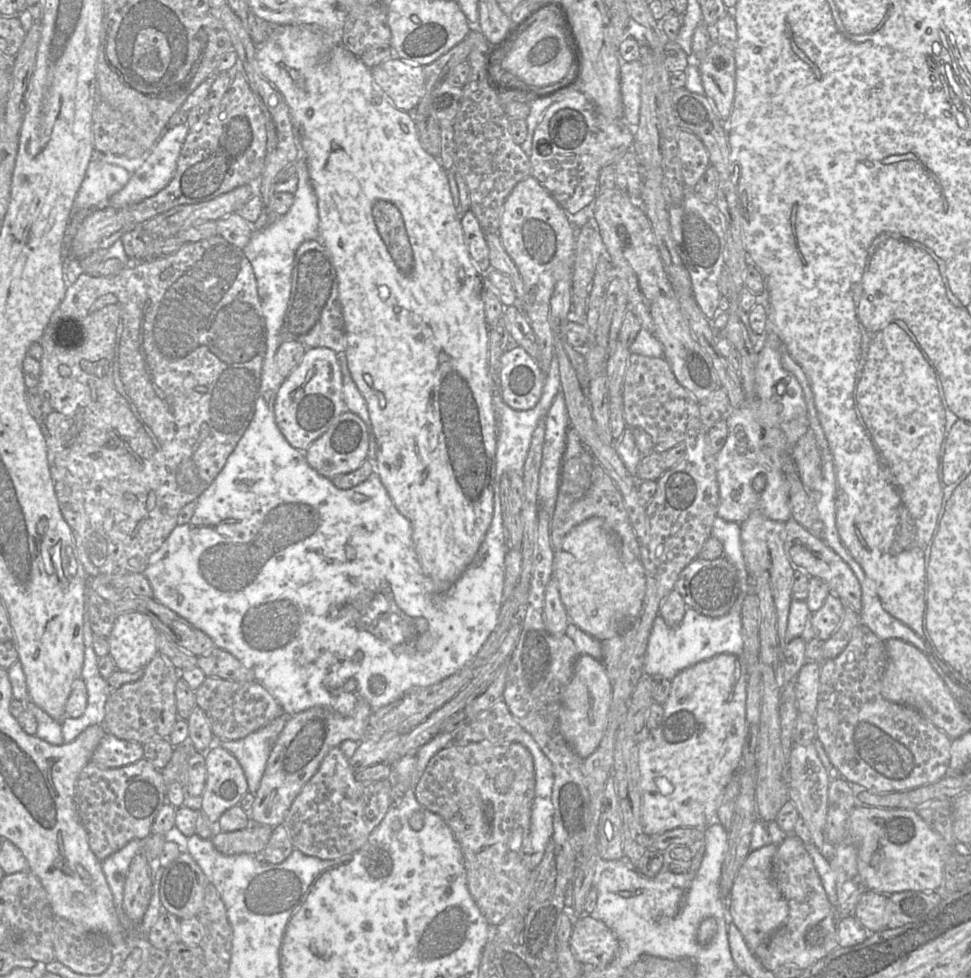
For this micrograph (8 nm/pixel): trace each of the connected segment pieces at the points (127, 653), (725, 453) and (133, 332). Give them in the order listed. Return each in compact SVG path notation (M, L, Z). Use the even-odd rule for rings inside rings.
M141 612L118 614L107 637L109 655L120 671L144 669L158 654L159 631L149 616Z
M769 330L764 335L762 348L757 353L758 359L757 359L756 374L755 374L756 396L753 399L744 399L743 404L739 408L732 409L725 418L727 422L727 427L728 427L728 436L724 446L716 455L716 471L717 471L717 482L718 482L718 489L719 489L719 503L718 503L718 509L717 509L717 517L720 517L728 522L736 522L741 524L755 510L760 511L760 513L763 514L765 517L774 521L787 522L791 518L791 512L789 507L790 484L782 471L782 458L785 455L791 455L792 447L796 444L799 438L806 433L806 431L810 428L810 426L807 418L807 407L803 398L803 390L801 388L801 385L799 384L795 375L785 370L782 366L782 363L781 363L781 346L782 345L783 345L782 341L780 340L778 335L774 331ZM759 474L763 474L765 476L766 485L762 492L757 493L754 491L752 487L752 482L753 482L753 479Z
M218 234L198 242L184 242L175 253L166 257L134 261L114 276L94 277L81 273L67 286L64 299L52 313L39 340L43 353L37 385L42 406L38 423L46 442L59 509L72 531L87 577L143 573L150 556L178 526L181 509L187 503L197 501L224 469L251 419L259 390L266 338L265 318L252 266L240 248Z

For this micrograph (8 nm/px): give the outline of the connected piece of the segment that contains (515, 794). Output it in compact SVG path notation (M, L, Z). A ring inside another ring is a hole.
M487 741L466 745L451 744L430 759L423 775L412 789L415 790L418 802L438 814L452 830L463 853L468 890L488 924L497 927L520 900L532 872L529 862L532 854L531 812L535 797L532 754L516 741L503 745ZM504 769L514 773L514 780L509 789L500 791L495 787L495 778Z

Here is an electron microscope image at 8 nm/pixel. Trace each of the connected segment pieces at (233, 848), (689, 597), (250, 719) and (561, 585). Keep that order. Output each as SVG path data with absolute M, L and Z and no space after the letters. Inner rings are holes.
M252 824L248 827L231 832L216 829L211 838L215 849L225 856L262 854L271 835L273 827L264 824Z
M725 557L715 560L696 558L679 574L674 585L683 598L687 608L711 618L726 615L740 594L737 570Z
M206 676L195 695L196 705L207 716L214 739L222 741L242 739L284 714L280 704L257 681L234 682Z
M596 517L590 518L575 526L565 536L560 549L554 550L554 568L552 578L557 581L560 598L568 613L570 621L574 623L581 631L585 632L586 634L592 636L599 641L612 638L615 635L621 634L625 630L625 628L632 623L632 621L638 616L641 610L644 596L646 593L646 575L640 559L625 561L622 557L621 543L618 536L602 519Z

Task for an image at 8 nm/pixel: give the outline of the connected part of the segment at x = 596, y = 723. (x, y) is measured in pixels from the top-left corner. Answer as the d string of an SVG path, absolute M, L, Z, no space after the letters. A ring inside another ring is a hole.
M580 655L575 663L573 677L565 689L559 715L561 734L582 759L598 748L606 725L612 700L609 674L601 660Z

